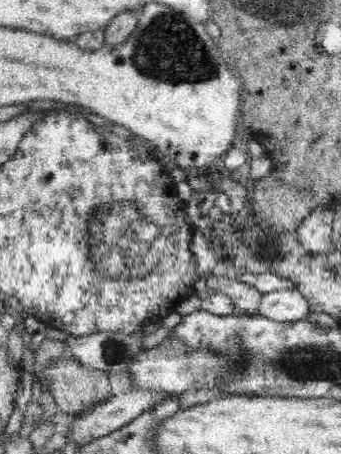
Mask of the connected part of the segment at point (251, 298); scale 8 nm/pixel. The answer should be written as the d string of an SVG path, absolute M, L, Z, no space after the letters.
M231 273L221 278L207 279L211 291L228 295L235 304L236 313L258 315L262 293L255 287L241 283Z

